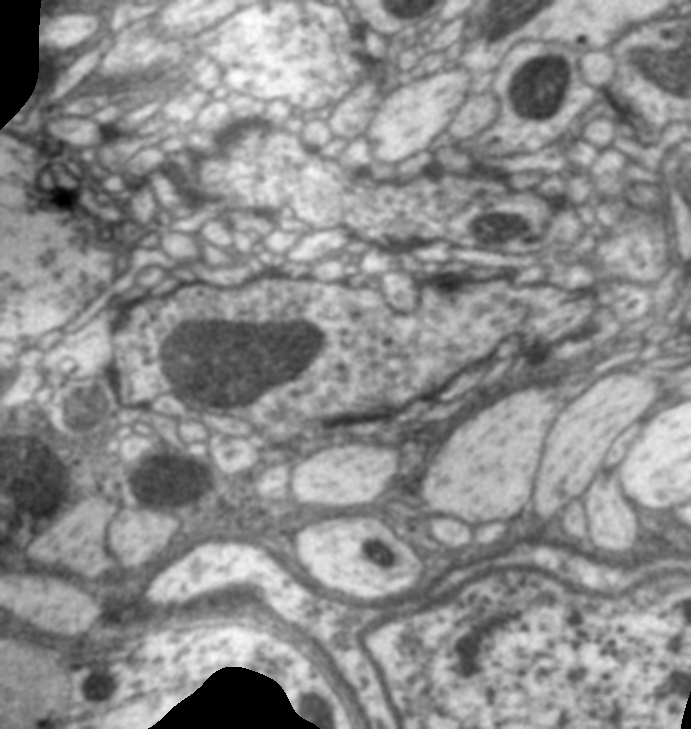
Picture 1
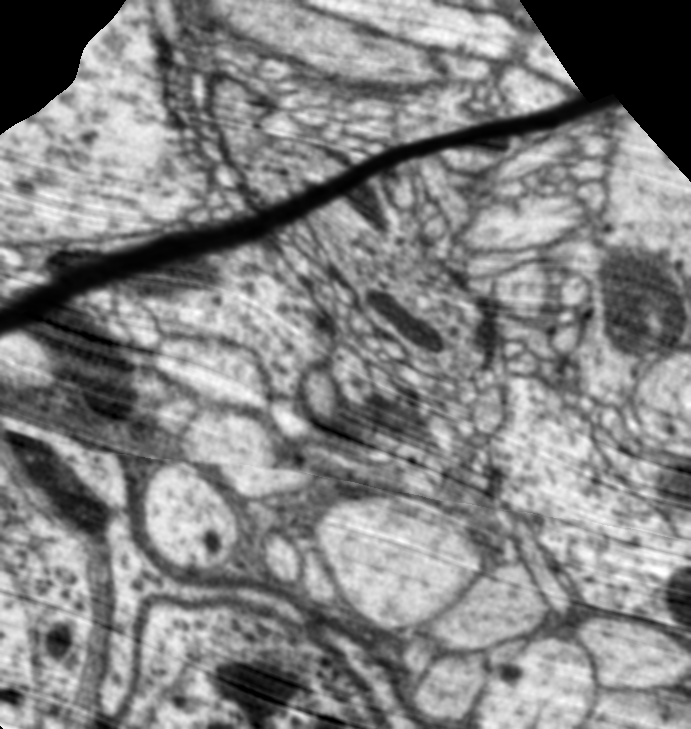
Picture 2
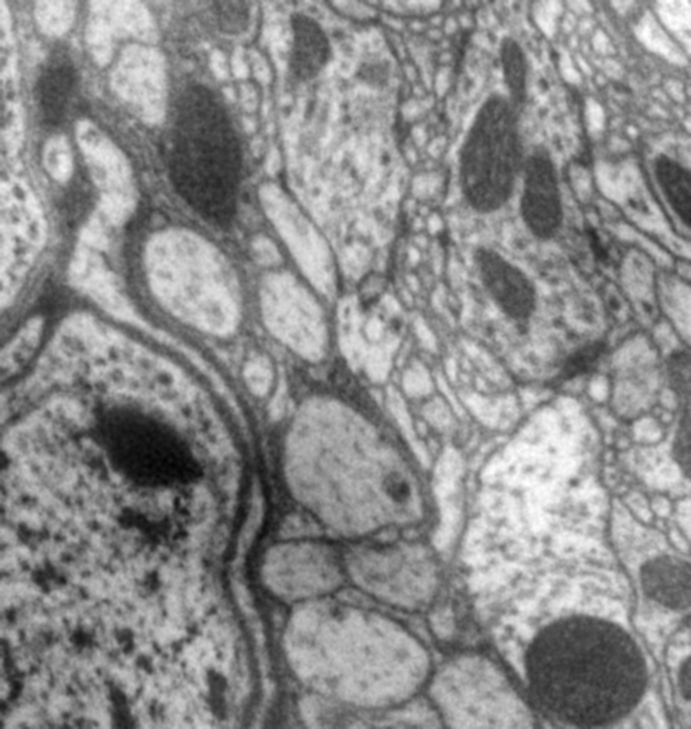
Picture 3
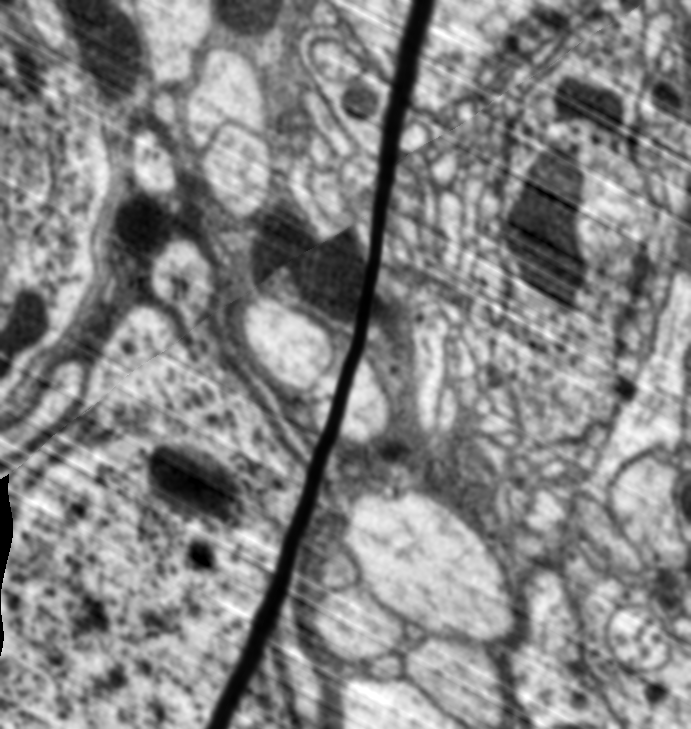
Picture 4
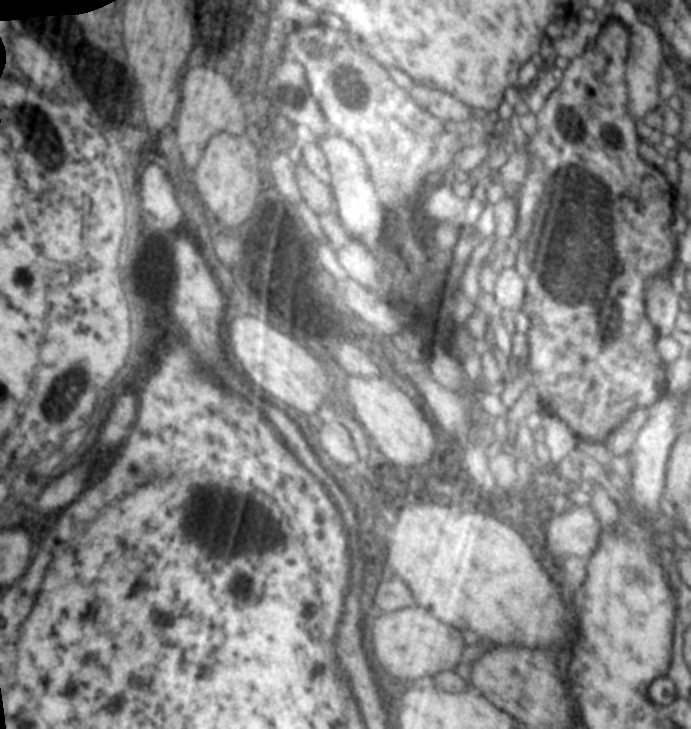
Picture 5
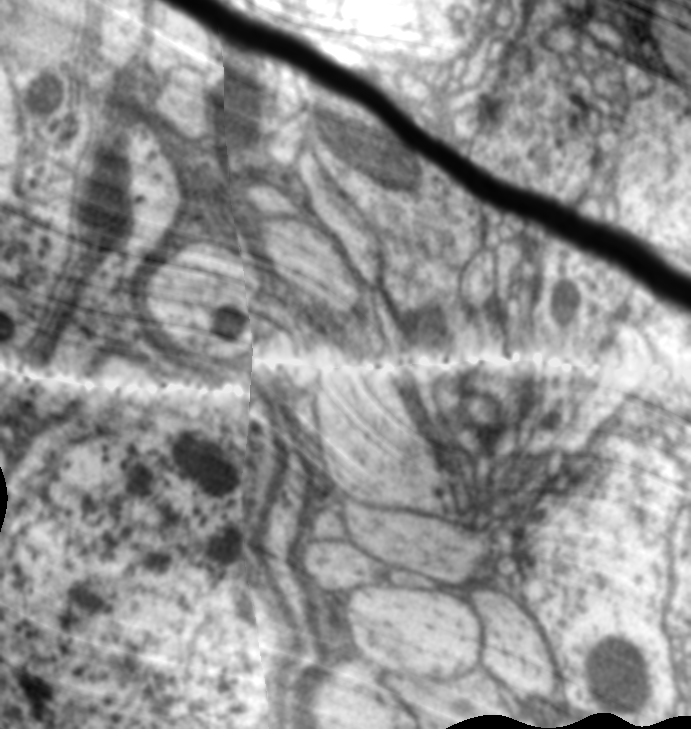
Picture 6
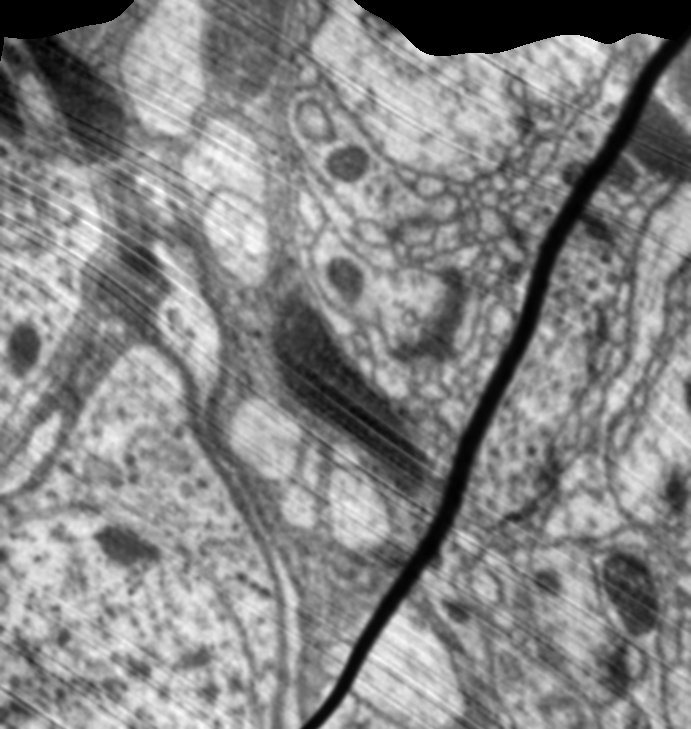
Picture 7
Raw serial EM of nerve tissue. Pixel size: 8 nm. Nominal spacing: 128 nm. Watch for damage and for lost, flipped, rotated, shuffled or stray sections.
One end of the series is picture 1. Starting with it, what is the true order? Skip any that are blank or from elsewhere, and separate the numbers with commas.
1, 6, 2, 3, 5, 4, 7

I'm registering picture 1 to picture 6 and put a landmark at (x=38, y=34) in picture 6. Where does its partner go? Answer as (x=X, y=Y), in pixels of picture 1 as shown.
(x=40, y=693)

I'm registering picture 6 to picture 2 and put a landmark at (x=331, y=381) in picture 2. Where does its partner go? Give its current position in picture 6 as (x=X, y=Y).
(x=446, y=304)

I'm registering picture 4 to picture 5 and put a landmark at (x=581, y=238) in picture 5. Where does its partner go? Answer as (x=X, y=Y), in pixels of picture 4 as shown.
(x=555, y=231)

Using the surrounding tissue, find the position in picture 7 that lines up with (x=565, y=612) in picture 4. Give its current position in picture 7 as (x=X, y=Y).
(x=497, y=684)

